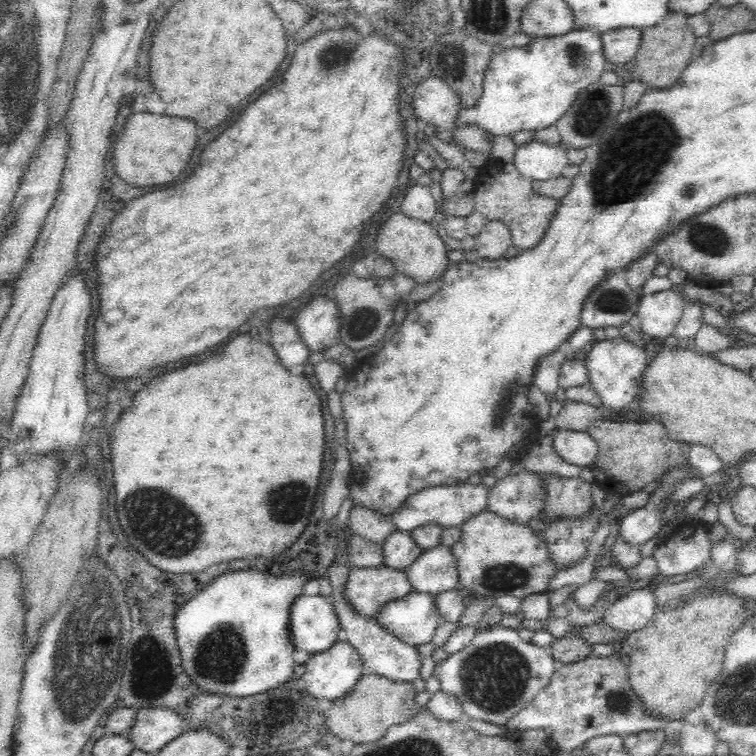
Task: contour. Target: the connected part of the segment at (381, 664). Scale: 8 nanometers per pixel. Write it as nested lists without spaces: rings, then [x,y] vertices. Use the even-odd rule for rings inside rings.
[[[332,564],[328,568],[328,578],[332,588],[334,588],[330,598],[334,603],[334,607],[336,607],[336,611],[338,611],[341,627],[348,633],[347,642],[359,654],[366,671],[376,673],[379,677],[384,677],[394,682],[412,683],[416,678],[420,677],[420,668],[422,668],[424,657],[414,645],[402,641],[389,628],[383,626],[376,616],[365,616],[364,613],[360,613],[354,607],[354,603],[346,595],[346,582],[348,582],[349,574],[350,569],[344,565]]]

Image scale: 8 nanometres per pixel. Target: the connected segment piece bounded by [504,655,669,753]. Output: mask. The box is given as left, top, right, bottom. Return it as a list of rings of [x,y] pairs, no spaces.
[[[618,656],[586,657],[574,663],[555,661],[550,684],[534,700],[505,722],[509,730],[542,729],[554,740],[555,747],[567,753],[578,752],[595,736],[630,734],[664,728],[668,722],[650,718],[637,696],[631,692],[624,663]]]

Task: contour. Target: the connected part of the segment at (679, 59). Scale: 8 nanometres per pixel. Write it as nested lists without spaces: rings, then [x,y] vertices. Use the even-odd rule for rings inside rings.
[[[669,12],[657,26],[647,27],[642,32],[640,48],[630,64],[632,64],[632,78],[639,81],[647,89],[668,89],[672,87],[682,72],[692,61],[692,50],[697,37],[688,27],[689,17],[683,13]]]

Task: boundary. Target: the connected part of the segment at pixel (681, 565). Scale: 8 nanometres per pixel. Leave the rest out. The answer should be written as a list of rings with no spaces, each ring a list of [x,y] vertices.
[[[696,531],[688,538],[669,537],[664,544],[658,544],[653,553],[658,565],[658,577],[688,574],[706,562],[711,552],[707,534]]]

